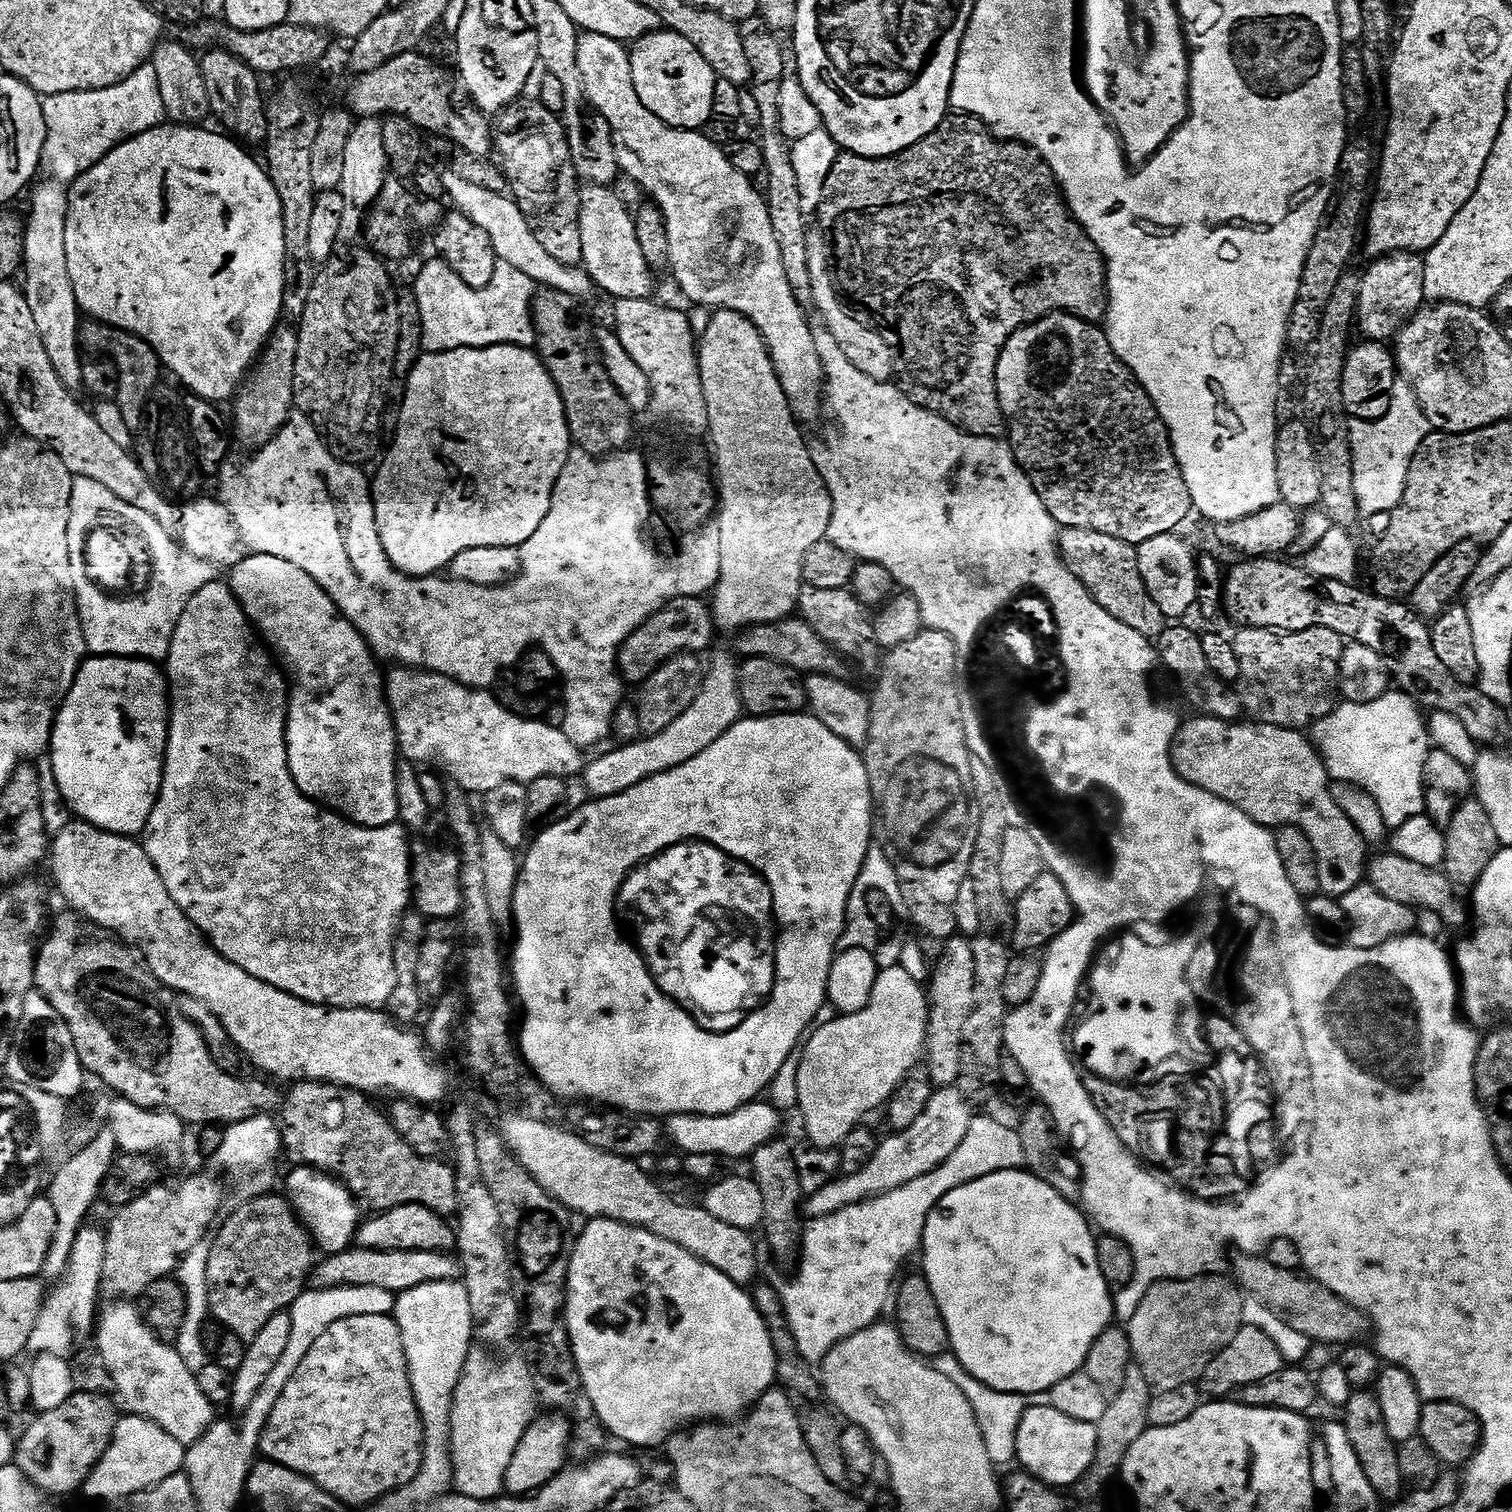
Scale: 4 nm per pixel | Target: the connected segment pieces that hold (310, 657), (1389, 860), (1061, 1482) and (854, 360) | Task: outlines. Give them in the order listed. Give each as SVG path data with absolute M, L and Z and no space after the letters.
M248 554L245 555L242 562L238 562L230 569L230 576L232 576L230 587L234 595L236 595L236 601L244 607L244 613L247 614L249 621L254 625L255 631L262 637L263 643L279 657L282 664L282 659L284 659L285 665L283 664L283 667L290 677L290 695L288 698L288 769L300 793L303 796L307 796L310 800L315 800L317 804L325 809L343 816L345 820L351 820L354 824L361 824L364 828L381 828L387 824L397 823L398 817L401 815L401 803L396 793L396 765L398 763L396 728L392 724L392 712L388 708L386 680L382 672L380 676L379 670L376 669L378 660L368 641L340 613L339 608L326 594L326 590L322 590L322 586L318 586L318 582L314 582L314 578L310 578L310 574L306 574L306 570L294 566L294 562L286 562L286 558Z
M1384 852L1369 861L1366 876L1372 887L1386 898L1391 898L1394 902L1399 902L1413 910L1428 910L1450 928L1458 928L1466 922L1468 912L1466 908L1464 910L1454 892L1456 891L1455 885L1439 869L1421 866L1402 856Z
M1043 1402L1037 1408L1025 1407L1016 1435L1016 1460L1023 1471L1053 1489L1071 1489L1092 1469L1097 1443L1095 1423L1079 1421Z
M819 226L808 229L806 259L810 265L810 286L812 287L810 302L820 311L820 316L828 327L825 328L827 335L832 336L834 342L838 342L838 350L846 354L854 370L862 370L862 374L866 374L866 378L874 378L874 382L889 383L897 375L896 358L892 355L892 348L871 323L863 324L858 317L848 313L849 305L838 295L838 285L834 279L832 245L824 229Z

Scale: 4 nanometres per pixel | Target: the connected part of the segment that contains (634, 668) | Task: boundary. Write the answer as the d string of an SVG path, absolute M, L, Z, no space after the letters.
M679 596L659 608L616 653L618 675L625 685L640 686L652 672L678 654L703 654L712 644L714 613L698 596Z

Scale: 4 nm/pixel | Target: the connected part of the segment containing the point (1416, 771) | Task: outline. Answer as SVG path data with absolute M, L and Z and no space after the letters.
M1389 690L1382 698L1378 698L1369 704L1349 704L1347 702L1341 703L1341 708L1333 707L1327 716L1317 720L1315 724L1311 725L1310 736L1314 741L1322 761L1323 767L1327 769L1327 775L1336 780L1346 780L1357 787L1364 789L1373 796L1374 802L1378 804L1378 809L1381 810L1382 818L1384 819L1389 829L1395 829L1402 826L1407 820L1421 815L1424 812L1424 786L1423 786L1423 764L1427 760L1430 751L1430 733L1426 727L1425 717L1422 715L1421 709L1418 707L1415 700L1411 700L1409 696L1404 695L1399 690Z

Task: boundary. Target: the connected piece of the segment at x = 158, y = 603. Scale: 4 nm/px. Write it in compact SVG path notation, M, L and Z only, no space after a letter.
M82 476L75 477L72 482L69 540L75 542L84 537L88 525L92 524L94 510L99 509L123 512L125 516L134 518L135 524L143 528L145 536L148 536L148 543L152 545L156 574L148 595L140 603L140 608L136 608L136 620L132 620L125 603L114 602L106 594L85 586L77 587L76 609L80 611L80 625L84 631L84 641L88 651L92 656L122 656L153 662L167 661L172 636L176 633L176 627L190 598L197 590L197 585L192 584L191 578L188 577L192 572L191 566L187 564L189 561L181 545L174 539L173 533L168 531L165 524L158 522L158 518L146 514L143 510L138 510L135 506L128 505L126 501L120 499L118 494L102 486L102 483Z

